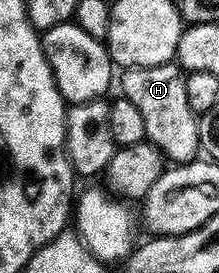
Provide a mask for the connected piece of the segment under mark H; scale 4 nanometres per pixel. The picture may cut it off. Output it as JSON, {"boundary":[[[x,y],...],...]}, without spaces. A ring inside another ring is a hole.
{"boundary":[[[179,64],[123,70],[118,77],[118,89],[119,85],[119,92],[130,99],[134,107],[138,107],[138,112],[145,120],[147,140],[157,145],[169,162],[197,160],[201,152],[200,123],[198,114],[190,107],[190,99],[186,95],[186,73]]]}

